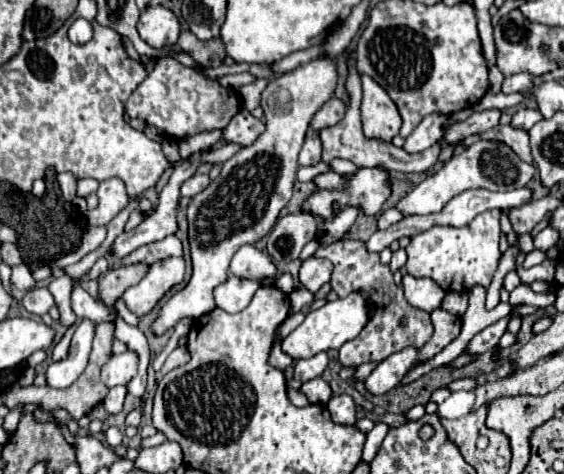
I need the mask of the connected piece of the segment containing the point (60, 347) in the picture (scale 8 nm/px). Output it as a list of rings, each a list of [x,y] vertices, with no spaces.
[[[77,320],[69,330],[67,330],[67,334],[55,344],[55,348],[53,348],[53,360],[55,362],[59,362],[59,360],[63,360],[65,356],[67,356],[67,350],[69,350],[69,340],[71,340],[71,334],[73,334],[73,330],[77,328],[77,324],[79,324],[81,320]]]

